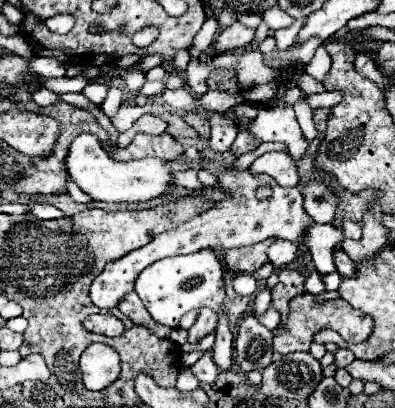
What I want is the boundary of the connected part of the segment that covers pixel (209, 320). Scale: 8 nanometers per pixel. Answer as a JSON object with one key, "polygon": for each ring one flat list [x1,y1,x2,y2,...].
{"polygon":[[202,308,202,310,200,310,200,314,198,314,196,324,190,328,188,342,190,342,190,344,200,342,206,334,214,332,216,324,218,324,218,314,216,314,214,310,210,310,210,308]]}

